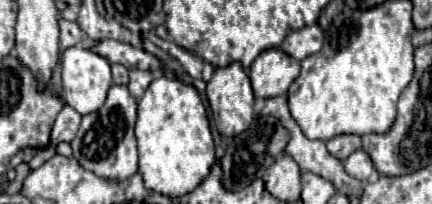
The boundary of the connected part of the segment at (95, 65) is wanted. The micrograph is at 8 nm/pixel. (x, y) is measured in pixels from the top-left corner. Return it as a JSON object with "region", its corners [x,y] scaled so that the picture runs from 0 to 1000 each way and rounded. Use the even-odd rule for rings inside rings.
{"region":[[[169,225],[169,235],[150,245],[141,324],[146,324],[146,490],[164,529],[174,529],[183,559],[211,559],[211,549],[229,539],[248,480],[257,412],[262,412],[250,294],[234,284],[215,245]]]}

